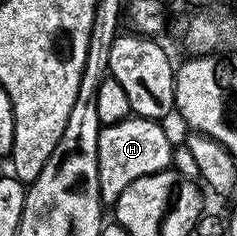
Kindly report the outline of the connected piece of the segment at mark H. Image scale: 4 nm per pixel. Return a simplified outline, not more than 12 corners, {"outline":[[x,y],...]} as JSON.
{"outline":[[156,119],[107,123],[98,188],[113,205],[140,177],[171,166]]}

